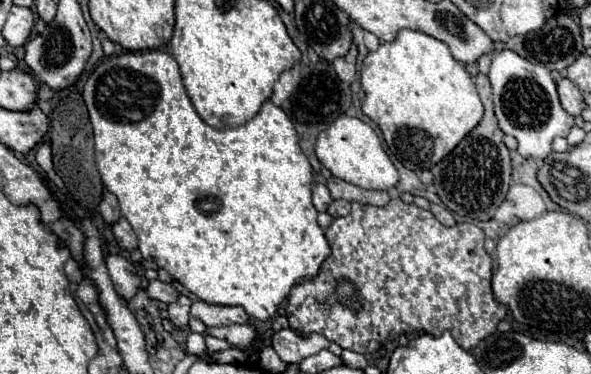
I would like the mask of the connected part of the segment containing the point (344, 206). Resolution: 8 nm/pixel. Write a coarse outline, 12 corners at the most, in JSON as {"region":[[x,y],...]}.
{"region":[[332,201],[328,213],[344,217],[350,213],[348,201]]}

